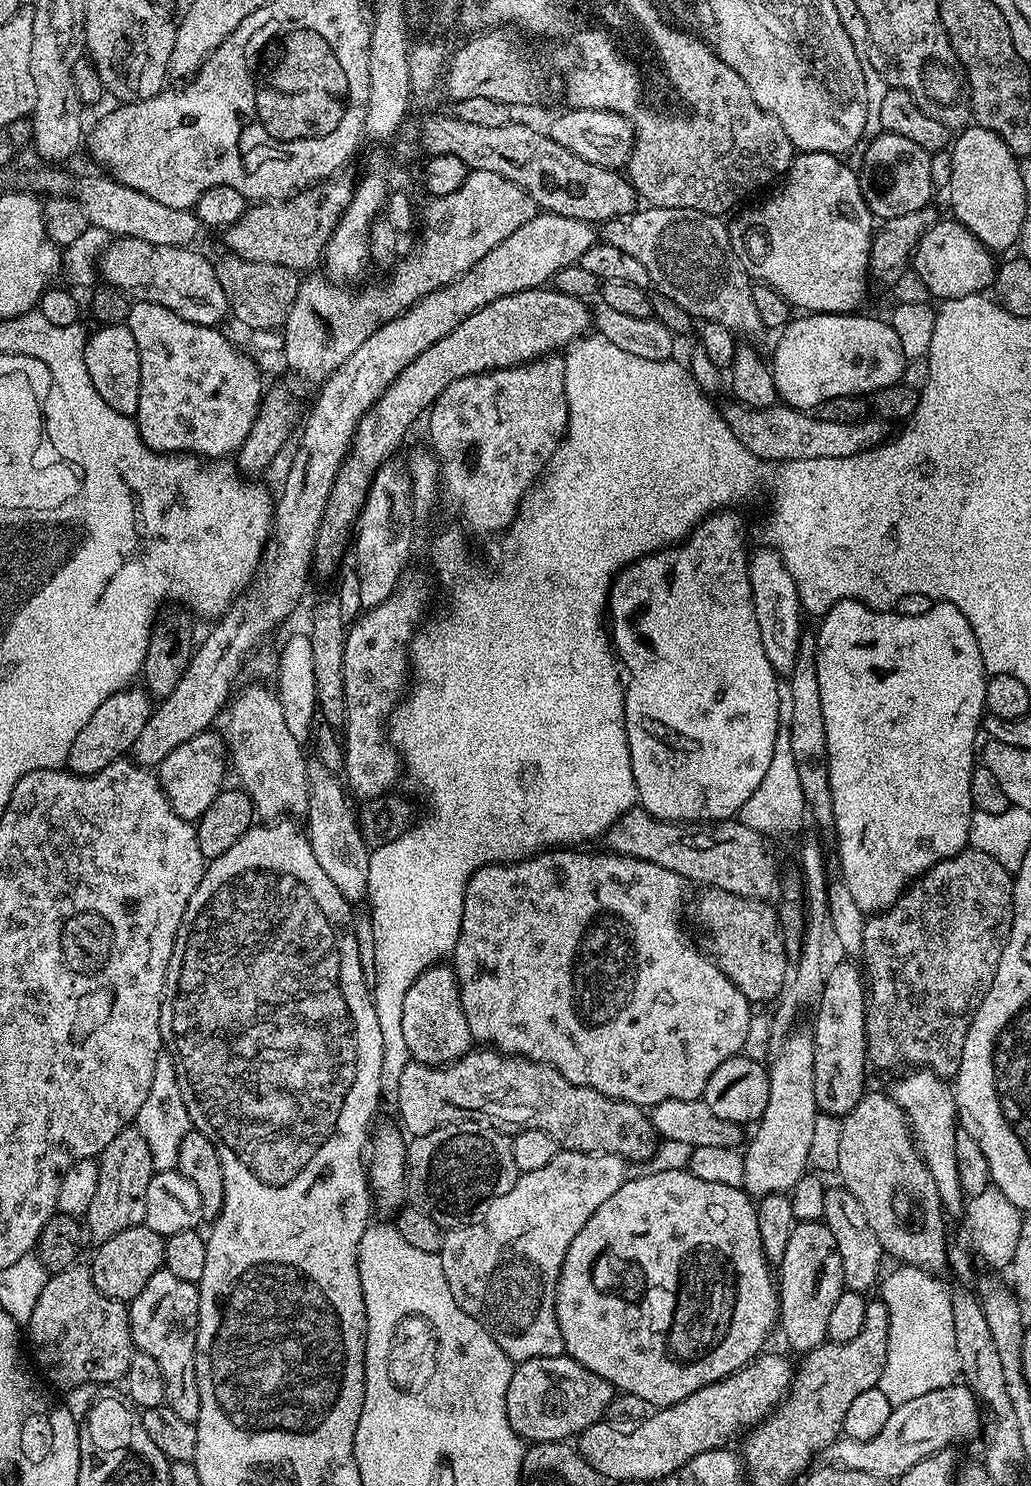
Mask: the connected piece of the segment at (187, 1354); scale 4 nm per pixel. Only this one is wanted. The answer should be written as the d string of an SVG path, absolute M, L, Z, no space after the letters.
M161 1270L154 1274L154 1278L150 1278L150 1282L146 1282L146 1286L142 1286L142 1294L138 1294L130 1301L128 1310L128 1321L132 1330L132 1343L137 1349L146 1354L150 1354L150 1358L154 1358L154 1362L158 1362L158 1367L162 1369L162 1378L166 1386L166 1394L164 1395L164 1403L168 1405L170 1410L174 1410L174 1414L178 1414L178 1418L186 1418L186 1422L196 1423L198 1418L198 1410L200 1409L200 1399L198 1398L198 1374L196 1373L196 1331L198 1330L198 1302L200 1301L200 1289L190 1282L182 1282L182 1278L177 1278L174 1274L170 1274L167 1270Z

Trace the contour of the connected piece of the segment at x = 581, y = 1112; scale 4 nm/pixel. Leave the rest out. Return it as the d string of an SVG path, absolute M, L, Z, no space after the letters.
M491 1046L477 1047L461 1060L443 1066L405 1063L394 1107L400 1111L399 1123L409 1137L430 1134L430 1130L459 1120L473 1120L504 1130L546 1130L561 1149L619 1156L625 1162L644 1161L658 1143L656 1128L641 1105L598 1094L598 1090L570 1082L549 1064L509 1056Z

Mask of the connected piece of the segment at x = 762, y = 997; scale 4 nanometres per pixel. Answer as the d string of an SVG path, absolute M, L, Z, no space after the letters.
M704 888L700 896L700 932L704 935L702 948L713 962L742 990L742 994L753 1005L764 1004L772 1000L780 991L785 991L790 980L790 953L786 947L786 937L783 928L778 923L778 912L771 903L742 898L738 894L730 894L726 890L717 888Z

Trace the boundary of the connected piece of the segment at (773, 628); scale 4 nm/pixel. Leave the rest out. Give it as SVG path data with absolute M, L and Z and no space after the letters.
M772 546L763 547L756 553L753 551L748 561L754 614L758 618L758 634L762 634L762 650L766 650L766 658L770 658L772 669L778 674L791 674L794 670L794 660L798 658L798 642L802 631L800 595L795 578L780 561L779 552Z

